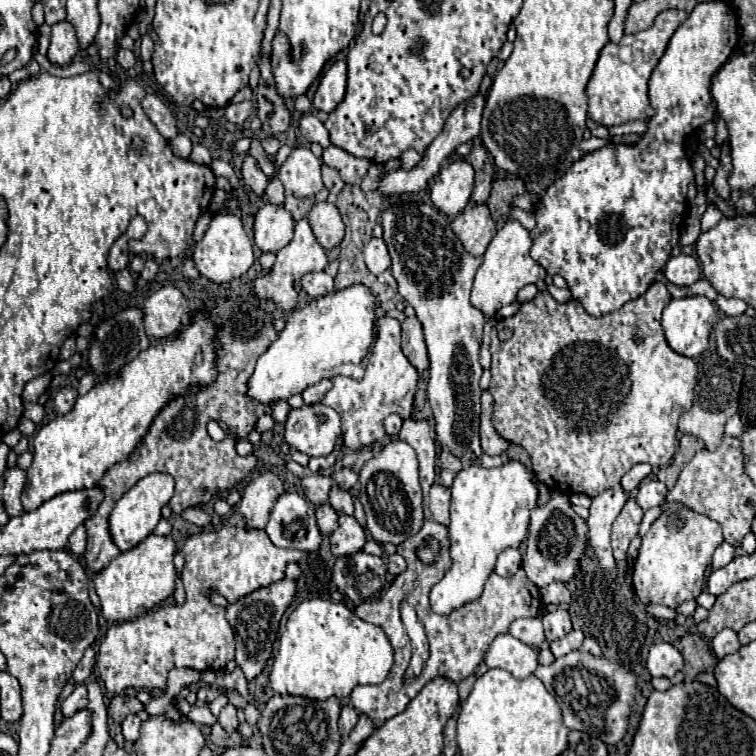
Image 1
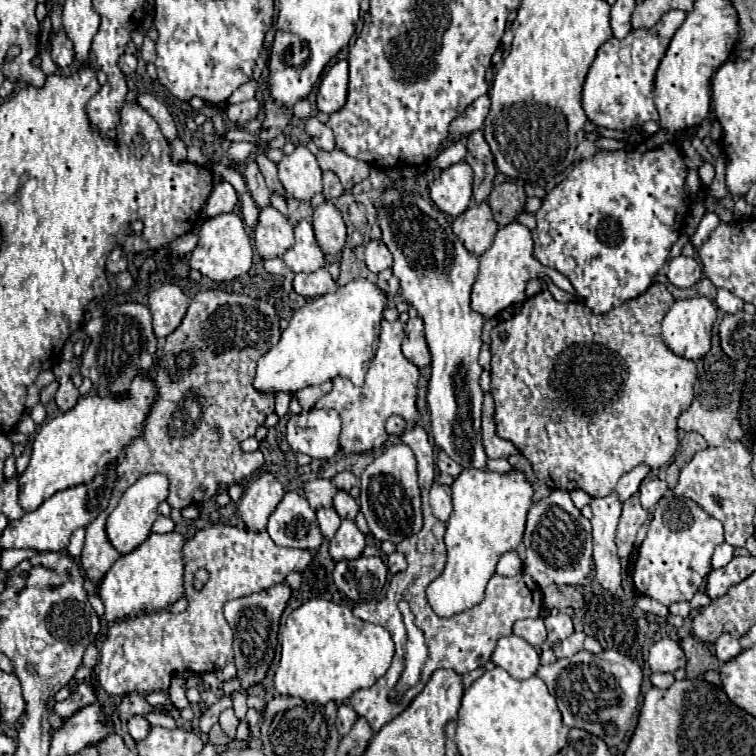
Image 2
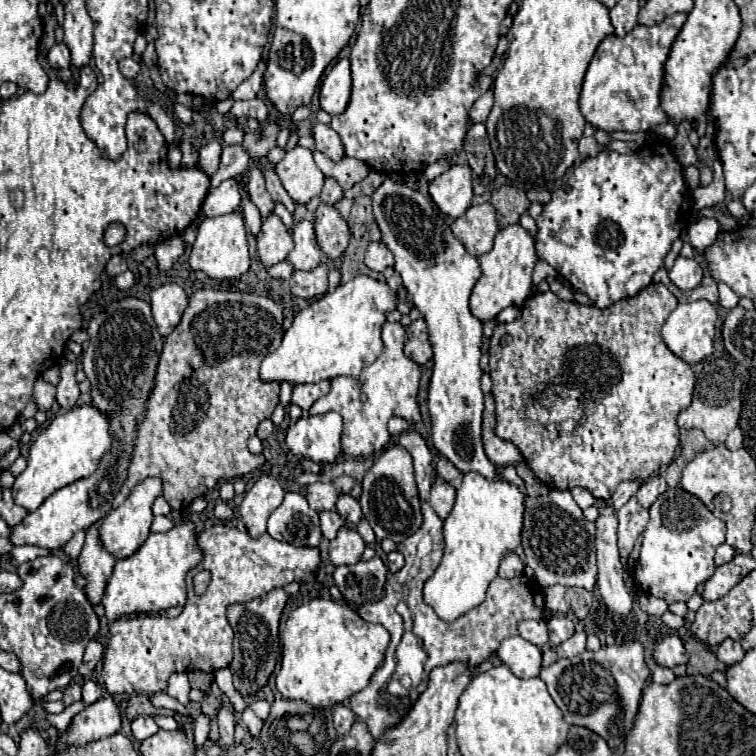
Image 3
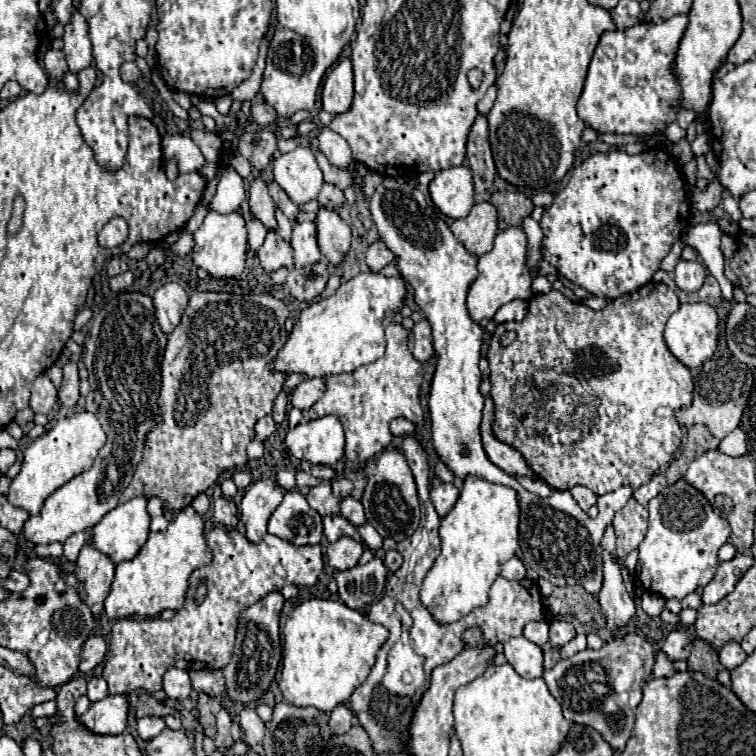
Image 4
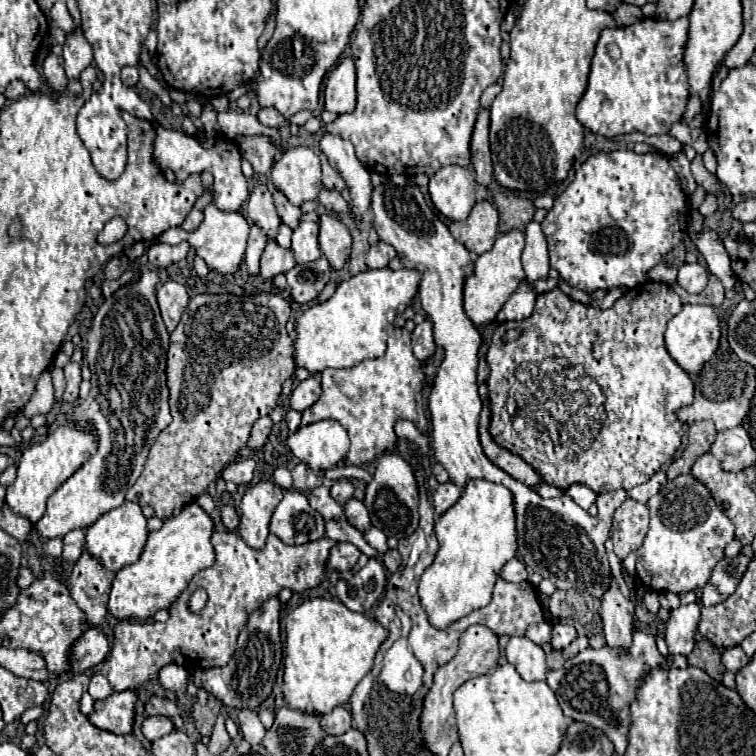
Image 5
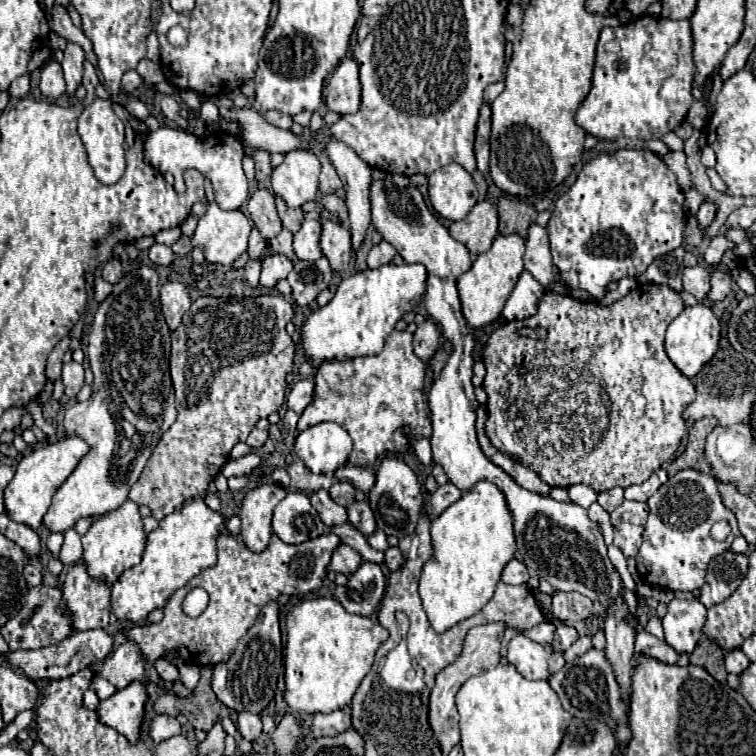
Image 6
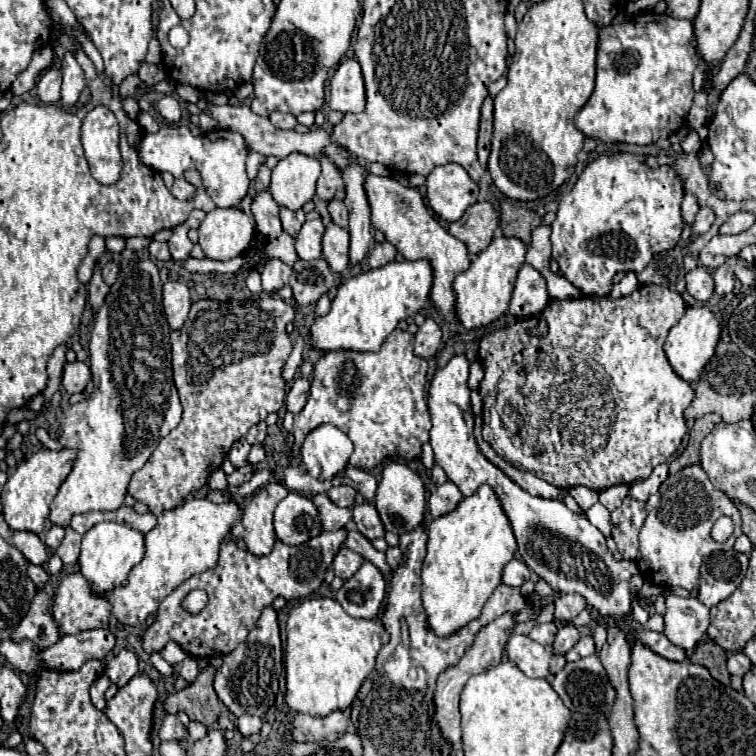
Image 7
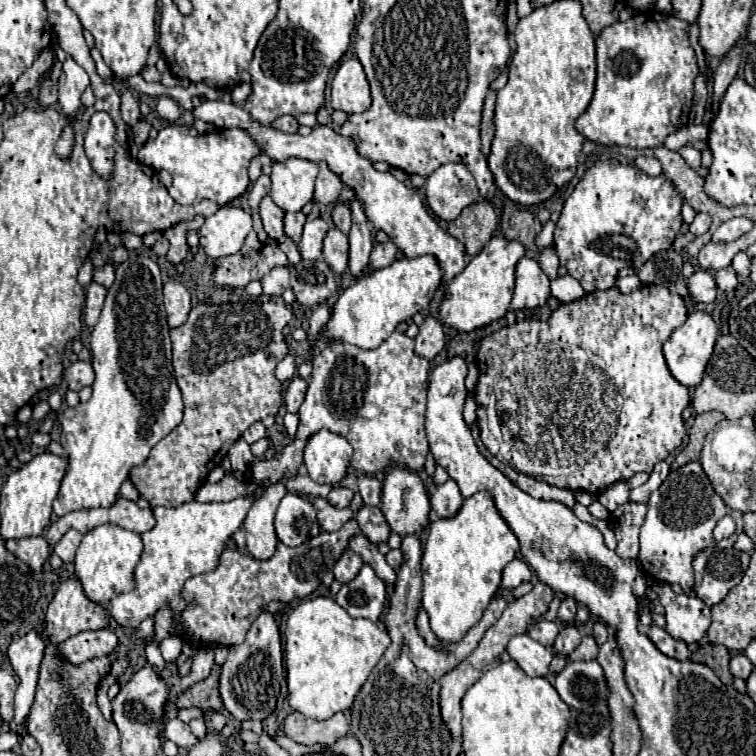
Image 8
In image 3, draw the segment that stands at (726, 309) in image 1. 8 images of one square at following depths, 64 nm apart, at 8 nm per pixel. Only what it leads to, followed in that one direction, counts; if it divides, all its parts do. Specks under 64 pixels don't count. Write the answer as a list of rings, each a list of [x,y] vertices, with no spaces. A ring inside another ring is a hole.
[[[718,284],[718,288],[720,288],[720,306],[734,308],[738,304],[738,296],[726,284]]]

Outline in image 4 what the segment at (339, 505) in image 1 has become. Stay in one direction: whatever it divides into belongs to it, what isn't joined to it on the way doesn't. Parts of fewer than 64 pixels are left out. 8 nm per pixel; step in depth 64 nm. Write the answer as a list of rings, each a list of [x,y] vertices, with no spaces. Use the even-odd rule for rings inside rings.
[[[348,496],[348,498],[344,498],[344,500],[340,502],[340,508],[342,508],[340,514],[342,514],[350,524],[362,526],[362,524],[366,522],[366,518],[364,518],[364,508],[362,508],[360,500]]]

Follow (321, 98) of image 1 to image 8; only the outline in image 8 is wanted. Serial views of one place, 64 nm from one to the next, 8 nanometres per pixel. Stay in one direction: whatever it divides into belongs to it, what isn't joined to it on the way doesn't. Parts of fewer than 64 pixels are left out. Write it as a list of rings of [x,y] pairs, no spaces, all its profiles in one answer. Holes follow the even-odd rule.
[[[358,58],[344,60],[332,80],[332,108],[348,114],[364,112],[370,108],[370,84]]]

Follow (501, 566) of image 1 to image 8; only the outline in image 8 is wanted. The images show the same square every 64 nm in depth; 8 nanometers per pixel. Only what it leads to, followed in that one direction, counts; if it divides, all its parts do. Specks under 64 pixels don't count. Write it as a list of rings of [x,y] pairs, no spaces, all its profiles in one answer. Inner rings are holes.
[[[512,560],[502,574],[502,588],[506,590],[514,590],[516,586],[520,586],[522,582],[528,582],[532,578],[532,572],[528,568],[528,564],[524,560]]]

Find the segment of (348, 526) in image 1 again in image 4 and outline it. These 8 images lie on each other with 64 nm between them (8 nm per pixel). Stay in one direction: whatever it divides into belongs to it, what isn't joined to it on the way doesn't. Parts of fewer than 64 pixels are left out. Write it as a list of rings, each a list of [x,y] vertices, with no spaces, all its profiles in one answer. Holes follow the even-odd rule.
[[[342,536],[340,540],[336,540],[334,544],[328,544],[326,554],[328,554],[328,564],[336,570],[348,570],[354,568],[362,556],[364,548],[360,542],[356,542],[354,538]]]

